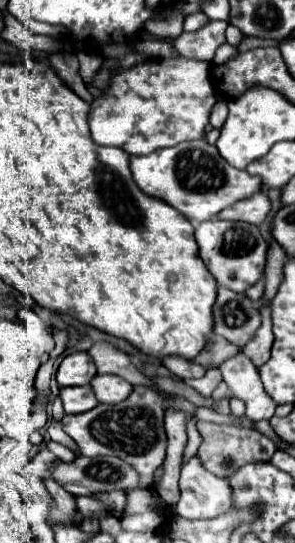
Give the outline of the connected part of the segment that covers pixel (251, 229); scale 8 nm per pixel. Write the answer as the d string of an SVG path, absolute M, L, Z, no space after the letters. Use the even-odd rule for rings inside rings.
M210 219L196 227L196 241L200 247L202 261L206 263L208 271L214 275L218 285L222 285L230 291L244 293L258 279L262 279L268 243L256 225L250 225L244 221Z

